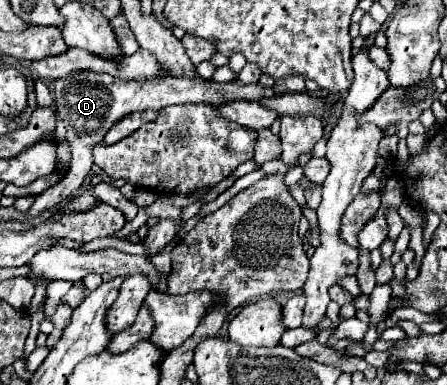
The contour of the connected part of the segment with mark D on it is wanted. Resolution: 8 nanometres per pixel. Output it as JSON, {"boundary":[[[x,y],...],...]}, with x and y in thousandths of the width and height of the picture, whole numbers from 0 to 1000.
{"boundary":[[[163,190],[163,200],[141,200],[119,210],[119,242],[123,242],[123,273],[128,273],[128,304],[150,330],[150,371],[159,387],[159,418],[150,434],[150,449],[132,475],[96,496],[74,538],[65,543],[69,564],[83,564],[101,543],[128,538],[145,512],[154,512],[199,455],[208,434],[208,377],[230,371],[235,345],[271,314],[284,294],[298,288],[356,288],[378,273],[396,268],[468,268],[490,273],[499,262],[521,257],[553,257],[553,262],[579,262],[584,252],[606,252],[611,231],[593,231],[579,216],[575,221],[544,221],[535,210],[512,216],[481,216],[459,205],[396,205],[396,200],[351,200],[351,210],[271,210],[266,200],[244,200],[244,190]]]}

